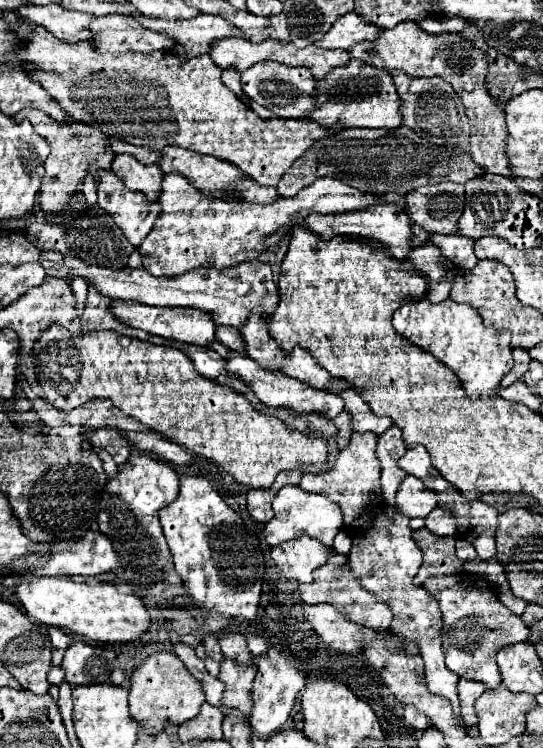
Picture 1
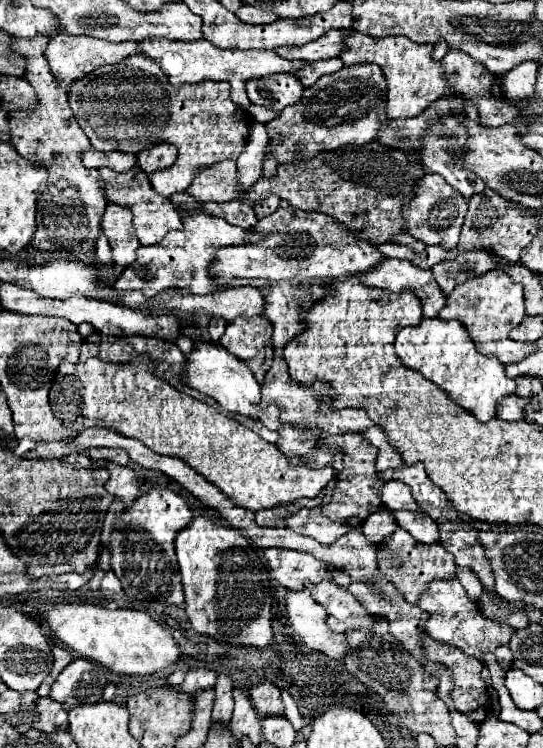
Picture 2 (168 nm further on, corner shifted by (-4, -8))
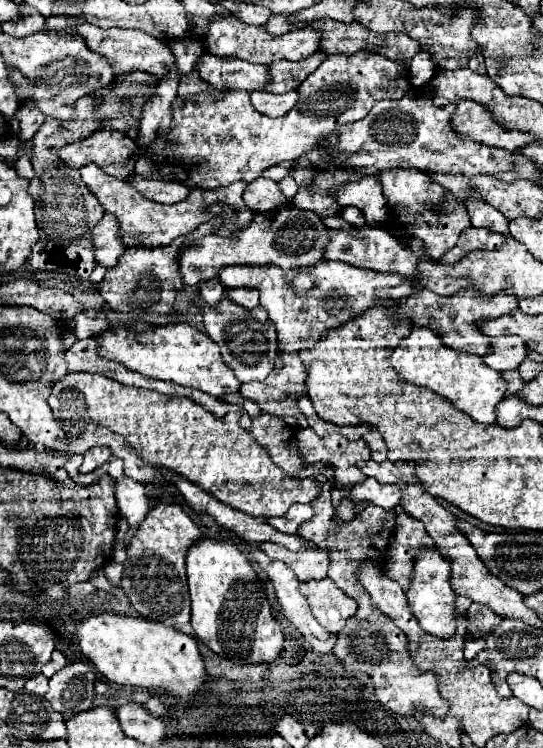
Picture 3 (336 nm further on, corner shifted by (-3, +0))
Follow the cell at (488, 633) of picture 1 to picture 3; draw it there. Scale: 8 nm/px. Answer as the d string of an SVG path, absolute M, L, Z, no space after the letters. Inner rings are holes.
M420 550L414 558L414 568L410 576L410 586L406 590L406 600L410 606L410 612L418 620L418 624L438 638L450 638L456 632L458 618L454 616L454 600L456 594L450 586L450 566L448 560L438 550Z

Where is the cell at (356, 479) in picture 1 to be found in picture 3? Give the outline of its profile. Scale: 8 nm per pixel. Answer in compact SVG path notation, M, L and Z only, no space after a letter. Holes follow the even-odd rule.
M312 428L298 430L296 440L298 454L306 462L330 463L334 466L335 484L338 486L354 486L360 482L360 478L366 478L356 466L358 462L371 459L371 450L364 440L348 441L337 433L321 438Z

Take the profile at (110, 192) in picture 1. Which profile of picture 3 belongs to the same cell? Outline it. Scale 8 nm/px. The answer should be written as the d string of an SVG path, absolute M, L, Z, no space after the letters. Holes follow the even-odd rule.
M104 214L102 220L92 230L92 246L94 260L104 268L112 268L118 262L118 256L124 252L120 240L116 238L116 218L112 214Z

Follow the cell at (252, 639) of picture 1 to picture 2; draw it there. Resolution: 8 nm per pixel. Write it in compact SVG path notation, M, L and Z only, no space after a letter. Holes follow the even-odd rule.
M281 690L281 700L284 703L285 715L289 718L296 732L300 732L305 727L304 719L302 718L299 708L287 690Z

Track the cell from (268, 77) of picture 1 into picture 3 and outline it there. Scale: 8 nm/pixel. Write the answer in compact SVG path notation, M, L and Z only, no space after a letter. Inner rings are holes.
M202 54L196 62L196 72L200 78L224 90L264 90L268 84L268 68L262 64L244 62L238 58L220 58L212 54Z

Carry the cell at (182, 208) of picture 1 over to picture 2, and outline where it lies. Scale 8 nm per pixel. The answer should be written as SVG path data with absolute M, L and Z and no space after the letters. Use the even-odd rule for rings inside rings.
M187 190L185 192L175 192L171 196L171 202L181 208L185 206L185 212L181 212L181 230L169 230L169 234L159 242L151 246L141 246L137 250L137 260L125 268L125 272L117 278L117 290L141 290L147 298L153 298L161 294L161 290L169 286L177 288L189 288L191 294L211 294L219 290L217 280L209 272L211 262L215 260L215 254L219 248L225 246L235 246L235 244L245 244L245 242L257 242L261 238L267 238L269 234L233 226L225 222L223 218L217 218L213 214L207 214L201 206L203 202L195 200Z

